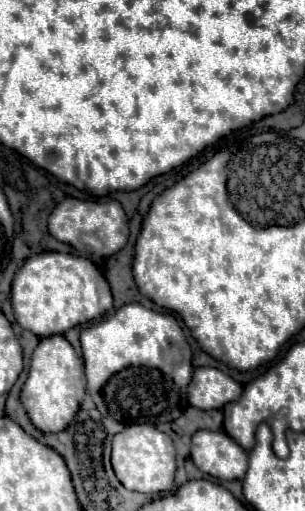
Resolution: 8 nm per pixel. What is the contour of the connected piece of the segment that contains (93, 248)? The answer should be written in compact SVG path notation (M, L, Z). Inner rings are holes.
M66 197L62 203L54 207L48 219L50 235L62 243L70 243L82 253L96 253L100 257L110 257L118 249L122 249L128 241L128 219L118 201L82 201L74 197Z

